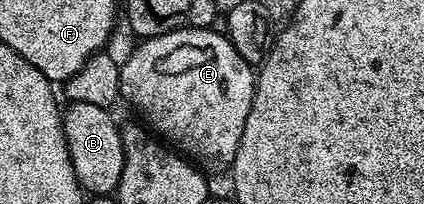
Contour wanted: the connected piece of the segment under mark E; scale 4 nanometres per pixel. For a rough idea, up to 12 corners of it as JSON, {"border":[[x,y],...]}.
{"border":[[226,34],[136,42],[120,100],[226,172],[257,78]]}

